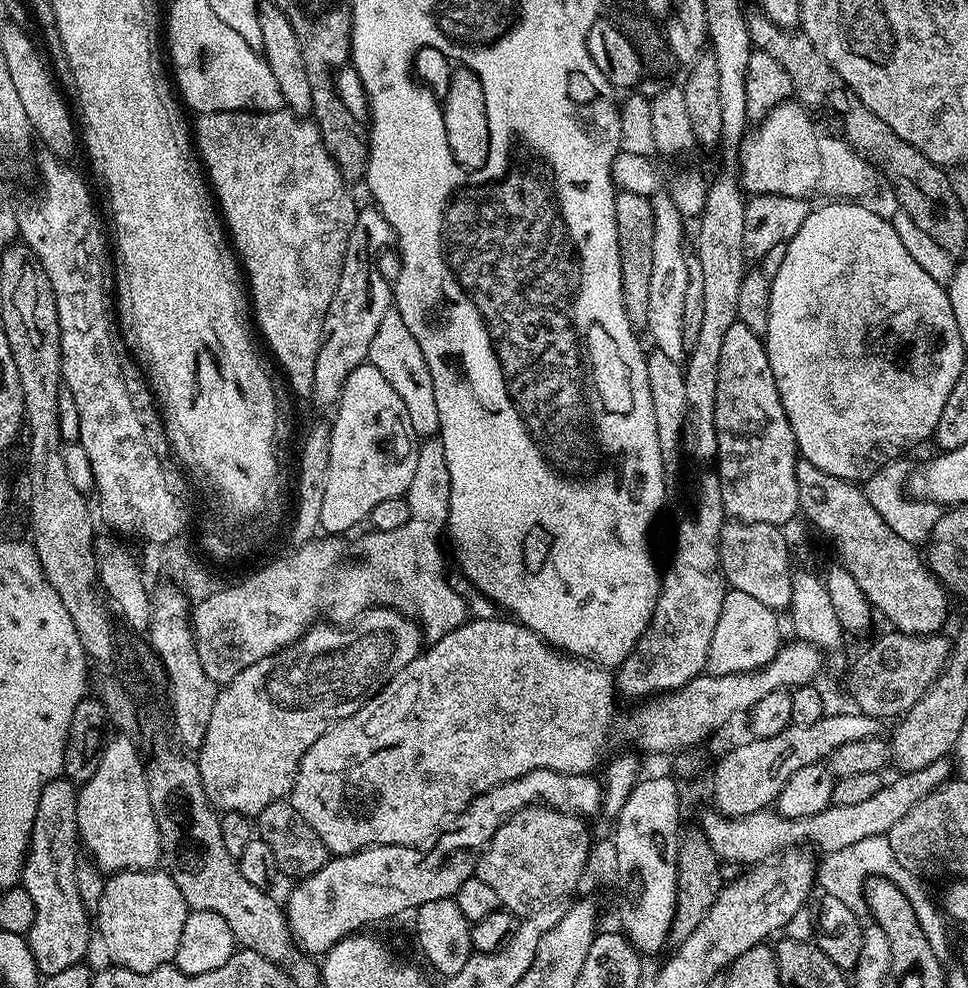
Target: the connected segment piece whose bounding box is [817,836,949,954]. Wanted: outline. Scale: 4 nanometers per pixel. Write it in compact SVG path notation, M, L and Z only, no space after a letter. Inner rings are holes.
M875 836L856 842L853 846L843 847L842 850L827 853L817 865L817 885L826 892L826 896L843 904L853 914L863 913L867 909L864 901L864 885L867 880L883 878L890 881L903 892L907 901L910 902L914 910L915 917L922 929L922 934L926 934L926 942L930 942L930 950L937 954L944 954L948 948L948 928L949 925L941 912L941 909L930 900L923 884L923 879L912 872L906 870L894 852L890 848L887 836Z

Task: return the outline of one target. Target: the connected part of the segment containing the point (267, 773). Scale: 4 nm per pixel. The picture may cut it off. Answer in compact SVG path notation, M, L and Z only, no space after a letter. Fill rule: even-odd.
M377 606L363 613L354 626L313 626L290 647L254 662L254 666L246 666L242 674L223 685L217 691L214 711L210 713L210 726L206 726L206 738L195 757L209 804L221 813L237 812L255 818L270 806L270 802L285 799L291 793L296 771L306 750L310 750L310 746L314 746L330 726L350 718L350 714L354 714L367 700L374 699L420 655L421 633L404 620L407 619L401 613Z

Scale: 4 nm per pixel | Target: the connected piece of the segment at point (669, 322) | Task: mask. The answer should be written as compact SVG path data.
M660 190L651 197L654 218L653 238L653 270L650 275L649 294L650 306L648 307L648 322L646 332L652 335L655 351L666 354L666 358L680 362L685 359L686 349L682 338L682 306L686 302L686 262L684 261L686 249L684 249L684 224L685 221L680 211L674 206L674 202L668 197L667 191Z

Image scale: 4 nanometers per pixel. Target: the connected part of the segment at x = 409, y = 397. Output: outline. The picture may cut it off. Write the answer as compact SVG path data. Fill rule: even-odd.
M395 306L386 310L378 330L374 334L374 342L370 342L367 363L372 364L382 373L386 382L394 386L398 398L406 405L406 414L410 417L410 426L414 426L417 437L432 438L439 433L438 401L434 399L434 378L430 378L430 366L426 366L426 358L422 354L422 346L414 342L414 334L402 322L402 314L398 314Z

